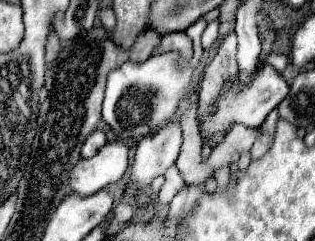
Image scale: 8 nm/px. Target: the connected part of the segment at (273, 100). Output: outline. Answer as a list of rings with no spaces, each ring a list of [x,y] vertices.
[[[260,64],[252,80],[244,88],[240,86],[240,78],[230,80],[228,88],[216,102],[216,110],[210,116],[200,120],[200,130],[204,132],[204,144],[208,144],[210,148],[216,148],[234,124],[244,124],[246,128],[260,128],[266,116],[286,98],[286,94],[288,94],[286,80],[270,64]]]

